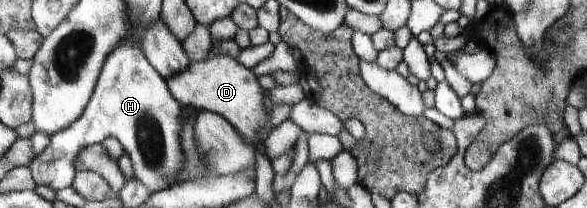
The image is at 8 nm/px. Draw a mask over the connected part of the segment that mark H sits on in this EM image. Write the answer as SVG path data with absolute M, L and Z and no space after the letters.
M134 36L128 37L106 61L97 91L82 118L54 135L50 146L34 159L31 164L34 178L38 185L50 186L58 191L73 186L79 173L76 161L80 152L90 145L103 143L110 136L114 136L118 142L121 142L124 152L130 157L136 178L151 191L160 191L176 184L175 180L180 179L181 172L184 171L186 156L182 148L182 132L188 122L189 112L186 112L184 106L172 97L166 81L141 51L137 39Z

